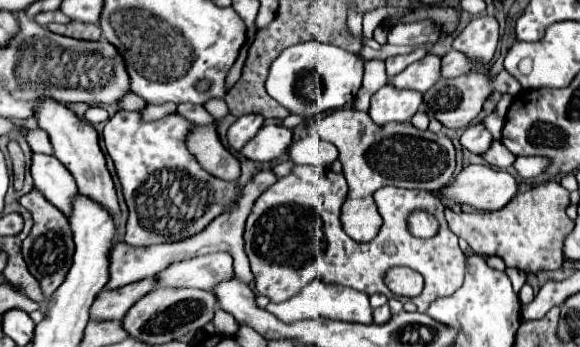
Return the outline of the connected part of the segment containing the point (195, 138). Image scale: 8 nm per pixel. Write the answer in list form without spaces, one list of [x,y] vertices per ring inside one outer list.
[[[216,122],[208,126],[196,124],[186,136],[186,146],[194,154],[194,158],[202,164],[202,168],[208,170],[210,174],[226,180],[238,180],[240,162],[222,144],[216,132]]]

